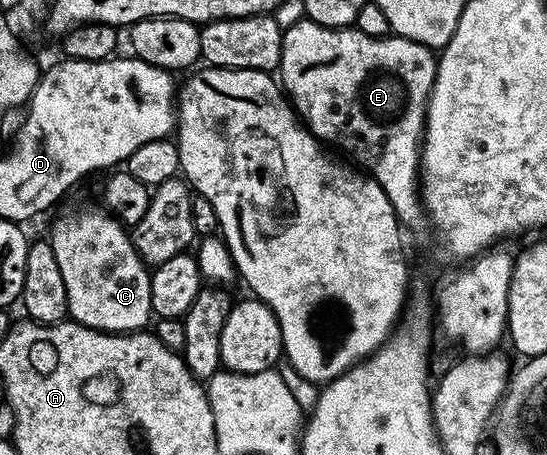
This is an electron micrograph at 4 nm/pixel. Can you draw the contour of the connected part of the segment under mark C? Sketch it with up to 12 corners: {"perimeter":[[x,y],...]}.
{"perimeter":[[103,207],[52,224],[68,316],[149,327],[149,265]]}

